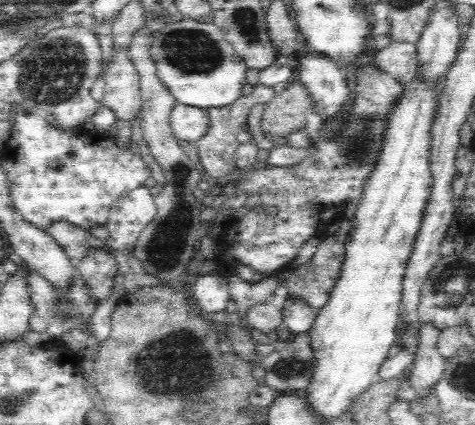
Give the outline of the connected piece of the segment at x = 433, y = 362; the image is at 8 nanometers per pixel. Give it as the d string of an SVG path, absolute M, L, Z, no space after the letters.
M420 324L419 344L409 378L416 394L424 396L443 378L445 360L437 349L439 332L433 324Z

